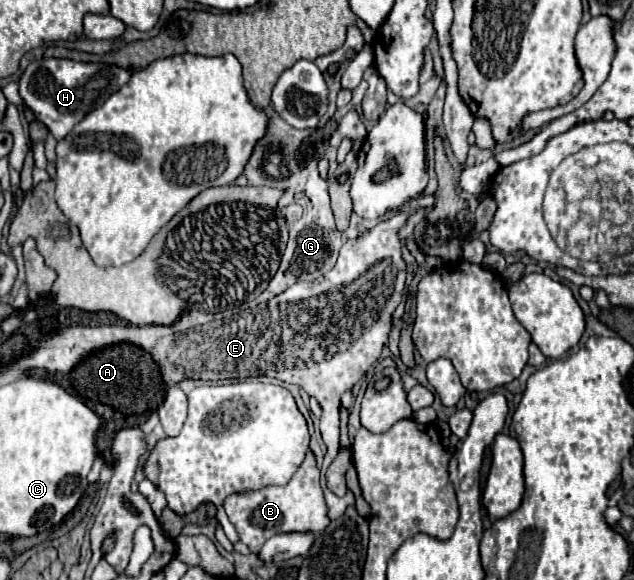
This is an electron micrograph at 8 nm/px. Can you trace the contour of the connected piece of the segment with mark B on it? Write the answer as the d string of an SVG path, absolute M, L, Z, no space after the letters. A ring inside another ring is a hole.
M307 452L305 462L293 474L289 484L285 486L267 486L259 492L245 492L245 494L231 494L225 500L225 512L231 524L237 528L239 538L243 544L249 546L253 554L257 554L267 542L267 538L285 532L313 532L319 534L329 526L327 518L327 504L323 498L323 490L319 484L319 468L311 452Z

